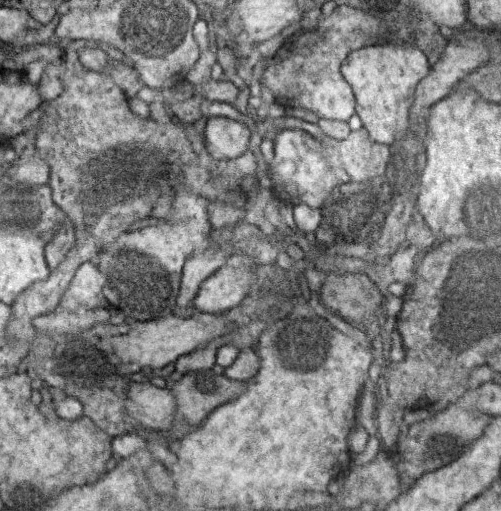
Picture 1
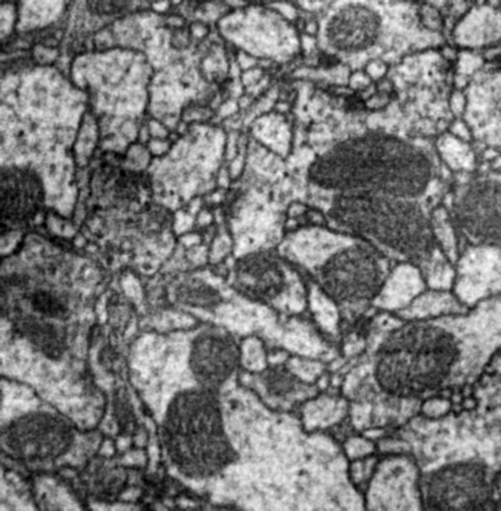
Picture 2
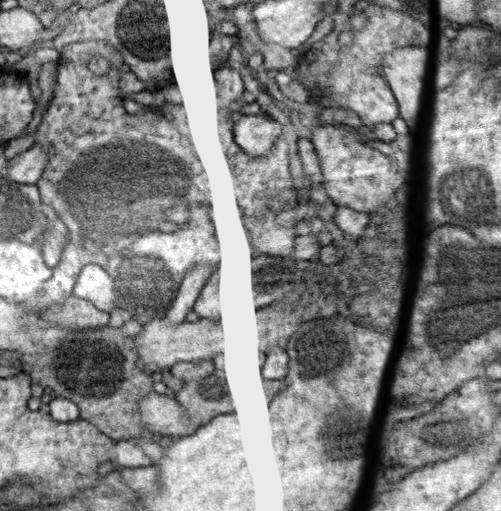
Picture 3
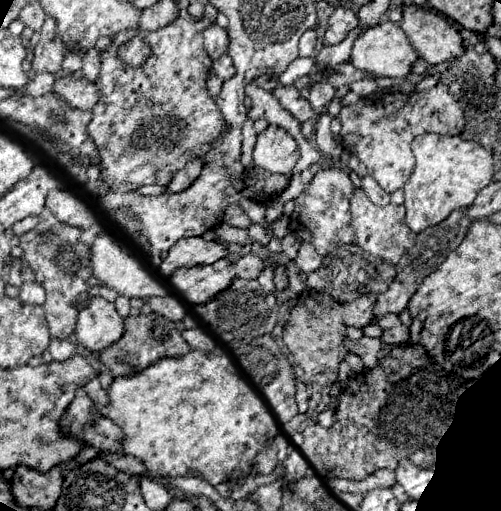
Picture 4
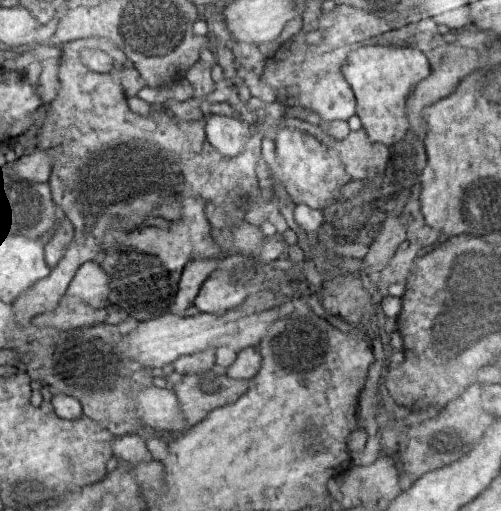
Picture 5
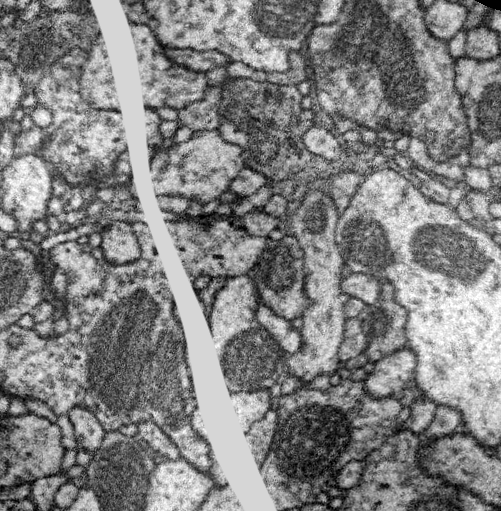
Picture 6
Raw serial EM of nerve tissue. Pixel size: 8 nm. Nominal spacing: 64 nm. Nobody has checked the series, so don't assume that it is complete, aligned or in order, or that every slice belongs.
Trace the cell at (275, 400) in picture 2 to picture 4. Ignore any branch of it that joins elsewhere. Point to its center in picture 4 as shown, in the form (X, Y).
(150, 338)

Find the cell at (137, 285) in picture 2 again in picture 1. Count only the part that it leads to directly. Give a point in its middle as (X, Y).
(408, 154)

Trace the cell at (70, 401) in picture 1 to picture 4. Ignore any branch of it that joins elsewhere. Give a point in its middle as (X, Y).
(31, 294)

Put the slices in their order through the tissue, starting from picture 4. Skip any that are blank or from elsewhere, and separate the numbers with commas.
4, 1, 5, 3, 6, 2

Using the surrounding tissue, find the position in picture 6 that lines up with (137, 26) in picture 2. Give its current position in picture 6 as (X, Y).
(56, 82)

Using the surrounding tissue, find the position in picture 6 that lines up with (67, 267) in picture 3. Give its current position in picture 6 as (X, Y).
(185, 440)

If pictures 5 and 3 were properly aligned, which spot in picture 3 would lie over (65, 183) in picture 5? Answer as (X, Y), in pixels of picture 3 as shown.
(55, 187)

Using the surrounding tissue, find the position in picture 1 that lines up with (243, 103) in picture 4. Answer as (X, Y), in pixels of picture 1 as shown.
(174, 114)

